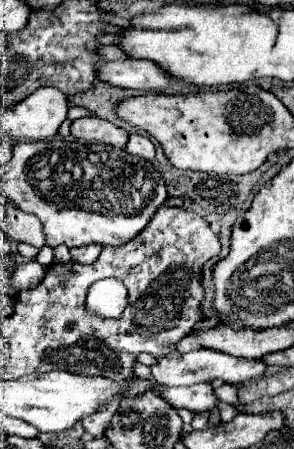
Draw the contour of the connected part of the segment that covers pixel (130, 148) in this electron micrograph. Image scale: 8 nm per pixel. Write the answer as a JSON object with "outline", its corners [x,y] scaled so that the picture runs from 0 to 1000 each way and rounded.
{"outline":[[[442,301],[429,336],[442,345],[469,345],[469,350],[503,354],[503,359],[524,354],[524,318],[503,305],[490,305],[490,301]]]}

